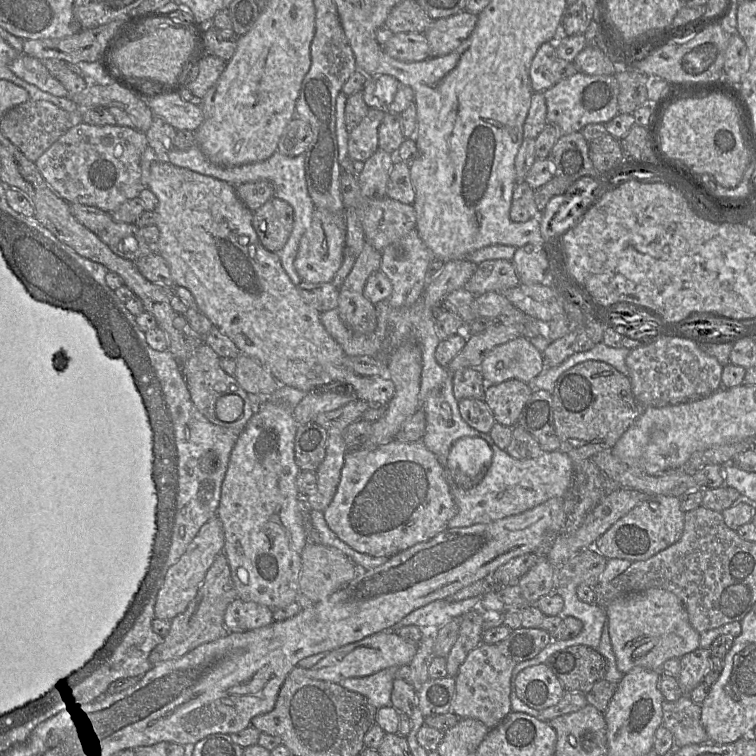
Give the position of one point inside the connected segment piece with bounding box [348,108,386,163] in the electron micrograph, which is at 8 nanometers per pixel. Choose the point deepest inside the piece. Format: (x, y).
(363, 141)

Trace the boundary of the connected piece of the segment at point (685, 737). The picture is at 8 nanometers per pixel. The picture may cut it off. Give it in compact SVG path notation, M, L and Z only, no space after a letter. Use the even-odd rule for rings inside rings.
M683 695L676 701L663 702L663 724L674 738L674 747L708 743L708 735L701 723L701 706L694 703L689 695Z

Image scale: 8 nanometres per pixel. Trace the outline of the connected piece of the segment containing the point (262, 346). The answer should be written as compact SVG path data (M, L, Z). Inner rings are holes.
M158 159L158 161L151 166L149 189L157 198L157 208L154 213L155 226L159 230L159 239L154 249L168 264L175 287L184 287L191 292L198 310L204 314L216 328L227 335L236 344L242 355L252 357L261 363L271 372L280 385L290 386L308 394L310 391L316 391L320 387L325 387L333 383L342 383L354 393L357 400L366 401L368 403L388 404L395 394L395 385L392 380L389 377L360 376L347 366L347 359L349 356L344 353L341 346L327 332L321 321L321 314L312 308L299 294L297 286L285 272L278 255L268 251L260 243L252 225L253 212L238 198L234 186L211 176L176 167L166 159Z

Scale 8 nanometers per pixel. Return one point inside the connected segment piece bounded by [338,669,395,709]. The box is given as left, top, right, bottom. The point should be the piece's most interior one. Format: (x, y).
(376, 688)

